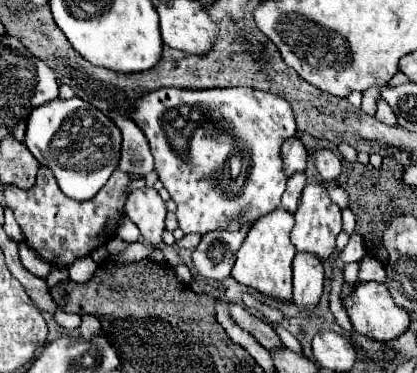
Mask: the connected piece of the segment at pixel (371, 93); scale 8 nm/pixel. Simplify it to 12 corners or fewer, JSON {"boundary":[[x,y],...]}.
{"boundary":[[375,85],[363,93],[361,111],[375,115],[379,89]]}

